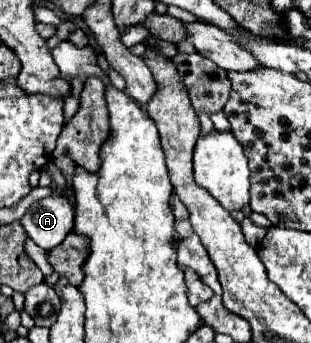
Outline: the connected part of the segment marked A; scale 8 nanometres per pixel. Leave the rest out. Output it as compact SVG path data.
M53 195L47 199L35 201L23 215L21 223L27 235L41 249L51 251L67 237L67 233L71 233L73 217L75 217L73 205L65 197Z

